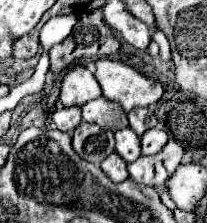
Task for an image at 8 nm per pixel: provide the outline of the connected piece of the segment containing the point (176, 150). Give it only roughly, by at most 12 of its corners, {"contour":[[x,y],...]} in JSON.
{"contour":[[169,140],[163,150],[163,166],[169,176],[183,158],[183,146]]}

